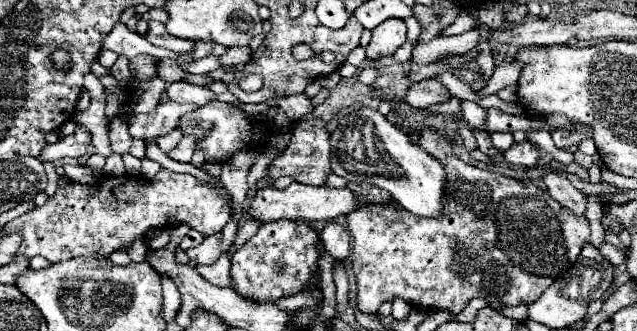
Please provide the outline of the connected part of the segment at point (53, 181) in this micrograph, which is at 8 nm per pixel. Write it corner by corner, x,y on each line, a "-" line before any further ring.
45,161
43,162
43,165
48,178
47,187
45,188
45,190
47,190
46,194
48,198
51,198
54,196
58,189
57,181
59,179
59,176
56,173
55,168
51,162

